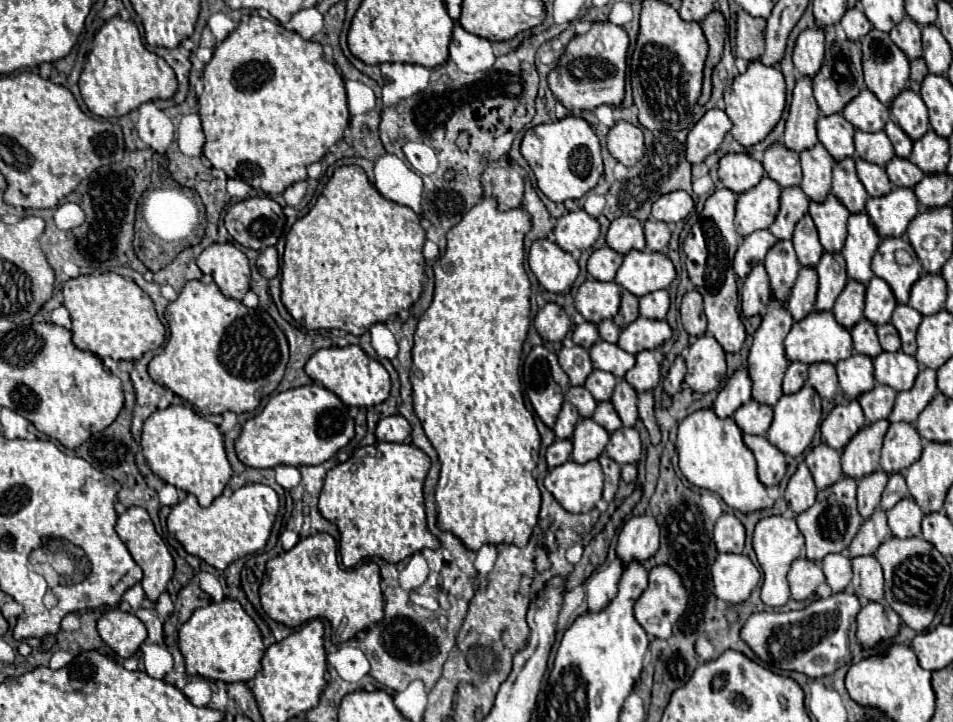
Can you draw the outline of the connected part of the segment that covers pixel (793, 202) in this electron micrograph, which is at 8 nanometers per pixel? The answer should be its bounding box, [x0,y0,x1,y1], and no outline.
[768,186,810,240]

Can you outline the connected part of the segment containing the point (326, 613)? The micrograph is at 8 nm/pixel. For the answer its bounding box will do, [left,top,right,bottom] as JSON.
[258,534,384,644]

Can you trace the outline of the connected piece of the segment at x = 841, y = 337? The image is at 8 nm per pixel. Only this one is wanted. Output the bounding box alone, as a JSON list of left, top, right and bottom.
[786,310,854,364]

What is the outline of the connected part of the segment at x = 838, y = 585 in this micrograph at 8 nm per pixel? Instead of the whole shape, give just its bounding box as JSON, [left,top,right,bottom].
[820,552,852,592]

